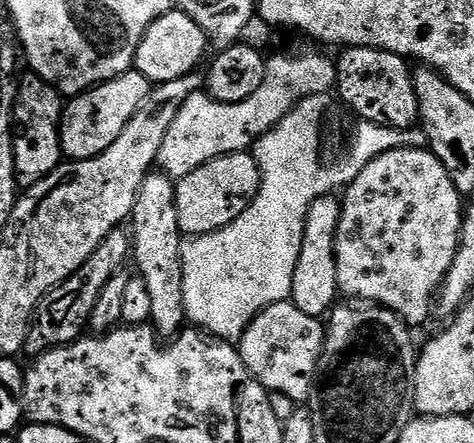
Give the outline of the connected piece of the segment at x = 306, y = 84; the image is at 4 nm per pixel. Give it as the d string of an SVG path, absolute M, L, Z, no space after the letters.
M276 54L273 58L269 57L264 63L264 79L262 80L262 88L258 92L254 92L254 96L250 96L250 100L245 102L235 102L234 104L226 104L225 102L219 102L214 100L207 92L201 92L190 96L190 100L186 100L186 104L182 104L182 112L178 112L177 118L174 119L174 124L170 124L170 132L166 132L166 140L162 144L162 152L158 152L156 157L159 169L163 173L167 174L169 178L178 180L182 176L190 176L190 172L194 172L194 168L202 168L202 164L206 164L210 160L214 160L218 156L226 156L227 154L238 154L247 151L253 144L260 139L266 132L270 132L279 124L296 105L303 100L303 98L310 98L313 96L324 96L327 95L327 90L330 91L336 85L336 64L335 61L330 57L323 58L320 54L312 54L309 58L287 58L284 54Z

